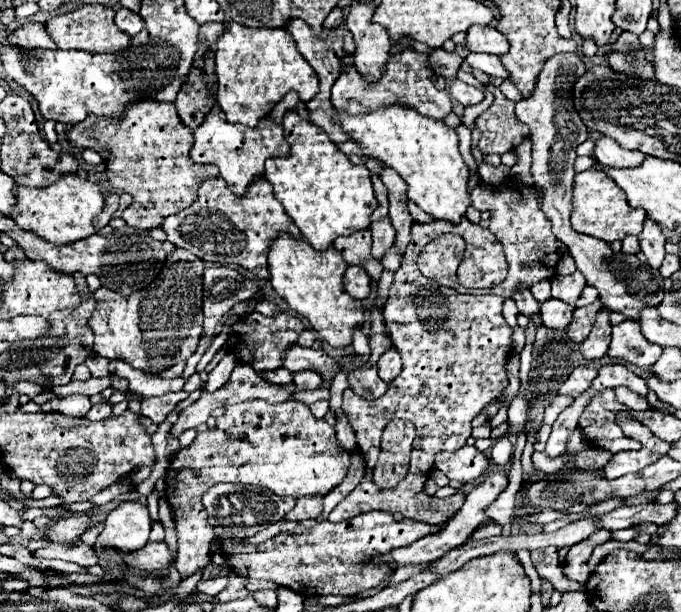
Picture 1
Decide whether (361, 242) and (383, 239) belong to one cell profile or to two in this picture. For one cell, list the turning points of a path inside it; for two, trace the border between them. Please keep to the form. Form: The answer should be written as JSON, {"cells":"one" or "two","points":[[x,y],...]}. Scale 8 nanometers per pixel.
{"cells":"two","points":[[369,230],[373,239],[371,248],[372,255],[376,259],[381,260]]}

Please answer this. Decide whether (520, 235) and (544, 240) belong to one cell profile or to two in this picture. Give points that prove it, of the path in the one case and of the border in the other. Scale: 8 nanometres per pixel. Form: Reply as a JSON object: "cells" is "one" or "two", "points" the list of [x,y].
{"cells":"one","points":[[532,233]]}

